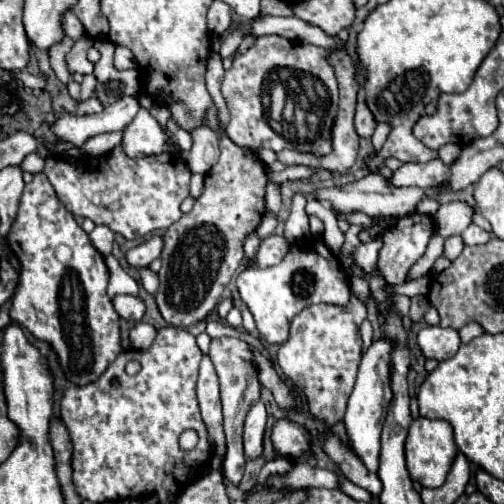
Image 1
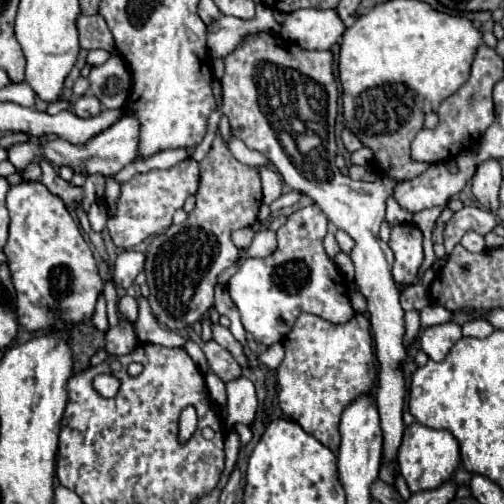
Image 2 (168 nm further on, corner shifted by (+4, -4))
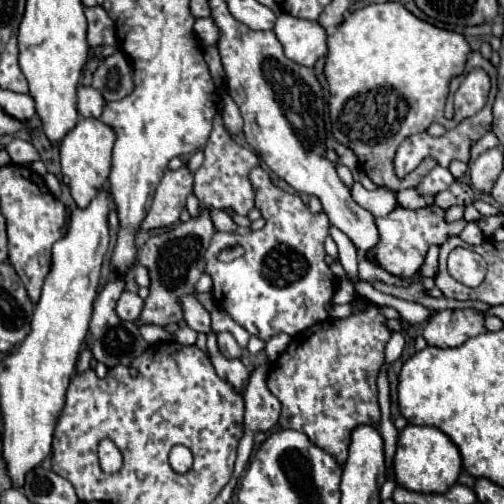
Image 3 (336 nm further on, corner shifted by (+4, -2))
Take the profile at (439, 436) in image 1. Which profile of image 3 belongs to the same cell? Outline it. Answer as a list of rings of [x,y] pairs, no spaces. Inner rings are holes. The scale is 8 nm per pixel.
[[[406,425],[396,443],[394,455],[394,479],[396,485],[418,491],[418,493],[444,493],[450,485],[456,483],[462,469],[462,457],[458,447],[436,427]]]

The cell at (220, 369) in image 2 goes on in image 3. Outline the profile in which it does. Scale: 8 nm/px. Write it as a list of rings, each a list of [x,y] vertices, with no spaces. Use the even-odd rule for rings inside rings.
[[[218,333],[218,345],[220,345],[220,353],[224,353],[224,357],[240,357],[242,349],[236,343],[236,339],[230,333]]]

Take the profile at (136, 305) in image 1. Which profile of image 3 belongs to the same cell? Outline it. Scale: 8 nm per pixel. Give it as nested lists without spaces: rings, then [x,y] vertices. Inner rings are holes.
[[[124,291],[122,297],[118,299],[118,305],[116,305],[116,313],[124,319],[124,321],[136,321],[142,313],[142,307],[144,307],[144,299],[138,295],[138,293],[130,293],[130,291]]]

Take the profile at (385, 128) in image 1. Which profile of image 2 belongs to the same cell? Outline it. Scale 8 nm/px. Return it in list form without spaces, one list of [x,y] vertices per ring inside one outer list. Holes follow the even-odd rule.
[[[362,147],[350,155],[350,163],[354,163],[354,165],[368,165],[370,161],[372,161],[372,151],[368,151],[366,147]]]

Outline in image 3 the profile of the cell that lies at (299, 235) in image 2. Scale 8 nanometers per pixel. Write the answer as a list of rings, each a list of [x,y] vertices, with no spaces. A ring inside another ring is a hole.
[[[262,167],[250,171],[250,181],[256,191],[256,207],[262,211],[266,225],[248,235],[216,233],[206,251],[206,273],[214,281],[212,295],[218,307],[250,335],[264,341],[278,333],[288,333],[292,337],[312,327],[316,321],[326,321],[330,317],[334,275],[324,261],[324,239],[330,221],[324,211],[312,213],[298,195],[274,187]],[[236,245],[244,249],[242,257],[230,263],[218,261],[220,251]]]

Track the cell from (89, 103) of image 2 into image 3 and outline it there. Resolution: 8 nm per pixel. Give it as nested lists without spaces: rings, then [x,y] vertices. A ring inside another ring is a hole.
[[[78,87],[78,113],[82,117],[98,119],[104,109],[104,97],[94,87]]]

